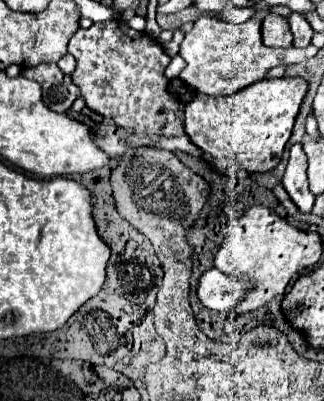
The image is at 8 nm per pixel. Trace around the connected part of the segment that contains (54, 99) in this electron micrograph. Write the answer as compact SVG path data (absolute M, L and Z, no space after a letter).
M38 64L34 68L24 68L22 76L30 78L42 86L44 104L54 112L70 110L72 102L80 94L80 90L72 82L72 78L62 74L56 64Z

